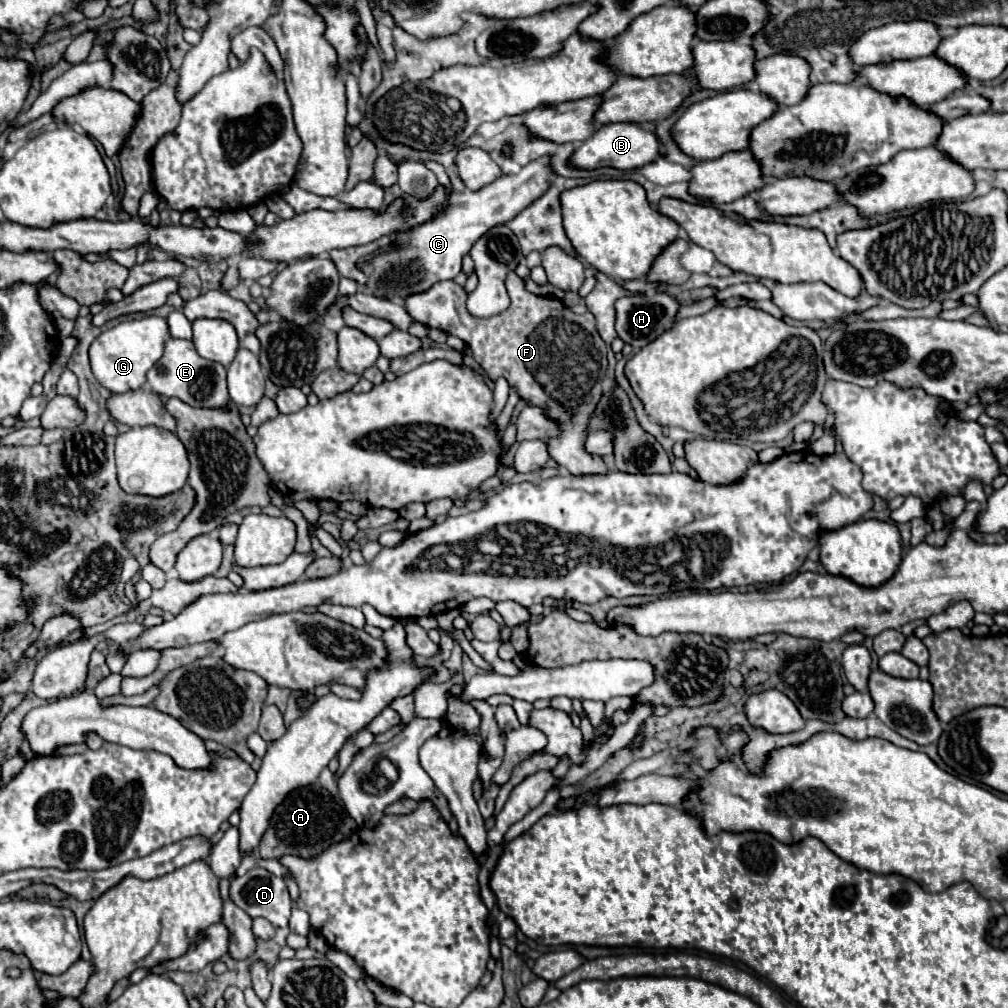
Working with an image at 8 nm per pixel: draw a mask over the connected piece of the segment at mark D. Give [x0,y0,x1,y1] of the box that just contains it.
[231,866,293,928]

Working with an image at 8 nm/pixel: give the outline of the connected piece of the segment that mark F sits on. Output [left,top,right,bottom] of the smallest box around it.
[405,272,609,476]

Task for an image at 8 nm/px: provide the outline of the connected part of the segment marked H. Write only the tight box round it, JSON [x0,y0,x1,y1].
[615,294,679,350]

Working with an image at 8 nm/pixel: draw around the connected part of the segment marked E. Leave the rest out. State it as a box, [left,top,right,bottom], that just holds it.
[147,338,229,408]

